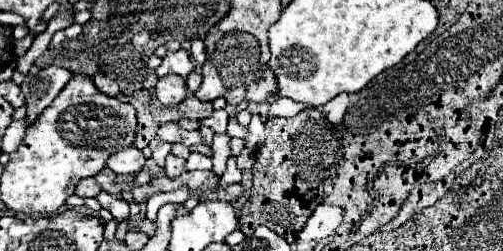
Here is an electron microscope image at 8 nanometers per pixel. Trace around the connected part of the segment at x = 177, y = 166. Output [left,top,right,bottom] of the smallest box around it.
[164,153,186,177]

